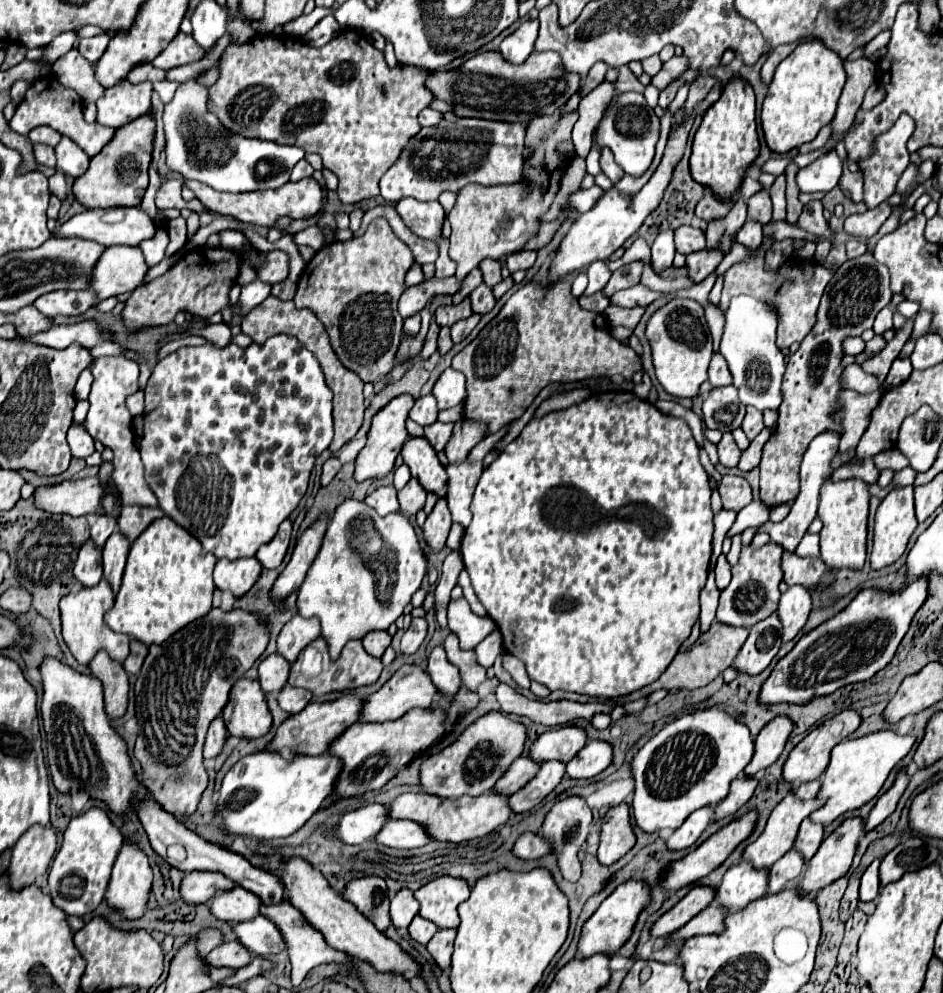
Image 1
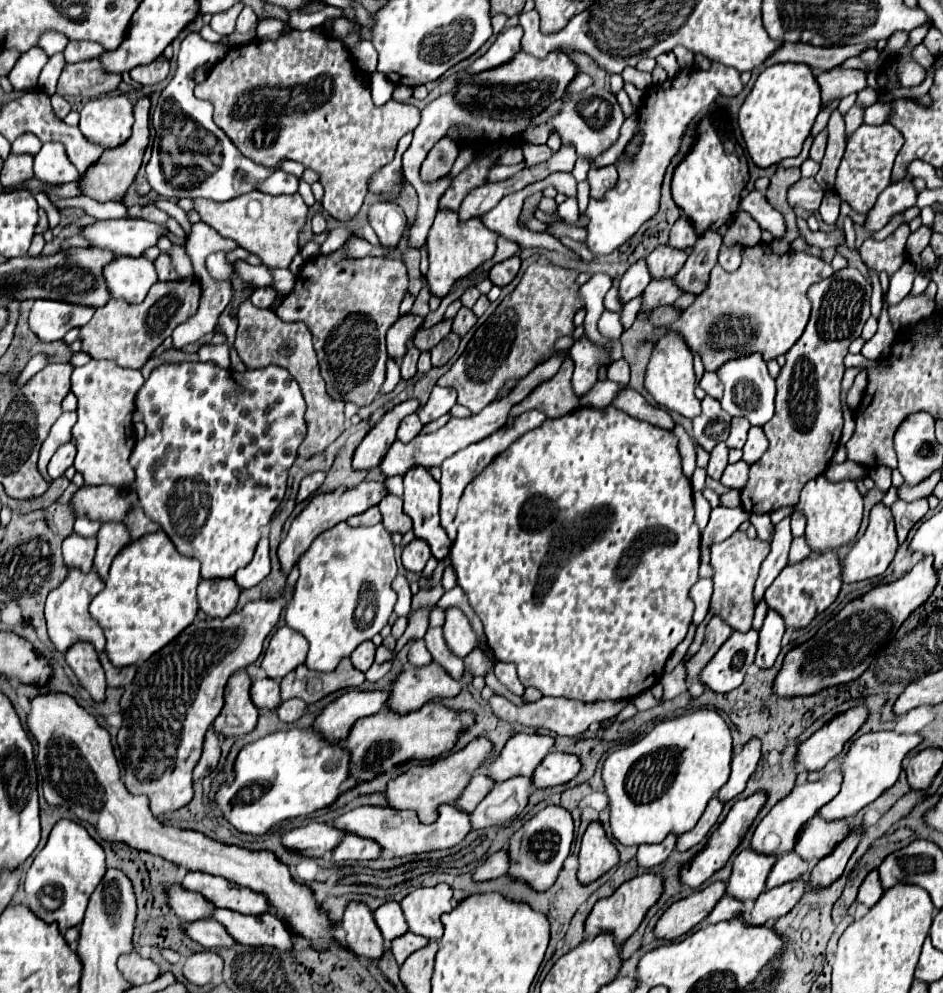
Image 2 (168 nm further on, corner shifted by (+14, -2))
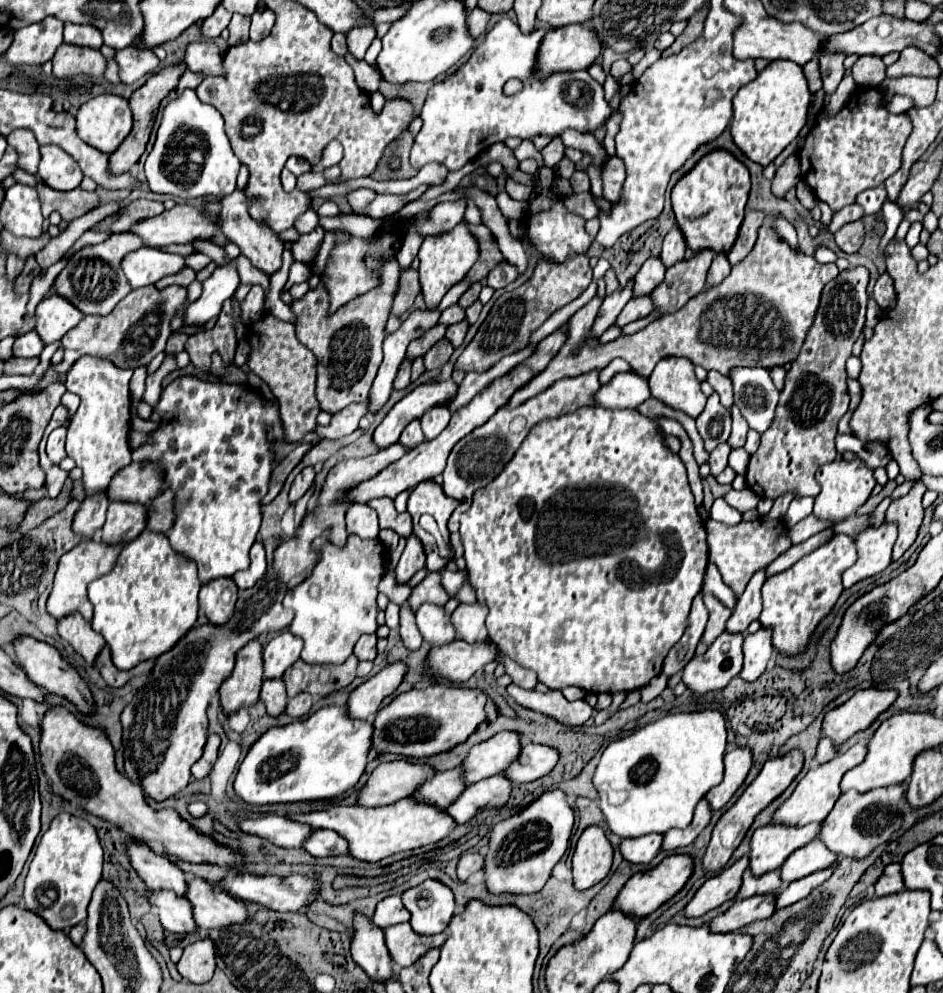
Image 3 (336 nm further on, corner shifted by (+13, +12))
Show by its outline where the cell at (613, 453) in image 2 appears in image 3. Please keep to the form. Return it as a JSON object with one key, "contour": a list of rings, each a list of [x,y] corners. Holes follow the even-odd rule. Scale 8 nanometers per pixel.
{"contour":[[[597,405],[583,407],[573,413],[565,413],[563,417],[533,425],[523,445],[515,451],[515,457],[511,457],[511,461],[505,465],[503,473],[499,473],[499,477],[495,477],[495,481],[491,481],[487,487],[475,491],[467,513],[461,517],[459,535],[465,547],[463,557],[467,561],[469,583],[477,593],[477,601],[489,607],[487,631],[499,651],[519,665],[535,671],[539,681],[549,689],[575,686],[589,693],[629,693],[645,687],[653,677],[661,673],[665,655],[685,631],[691,601],[701,591],[709,557],[705,525],[697,513],[685,465],[679,455],[665,445],[665,435],[661,433],[659,423],[641,415],[637,409],[603,409]],[[557,629],[563,631],[559,639],[555,635]]]}

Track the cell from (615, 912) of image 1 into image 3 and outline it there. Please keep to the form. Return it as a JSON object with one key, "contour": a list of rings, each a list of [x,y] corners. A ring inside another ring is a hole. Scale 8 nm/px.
{"contour":[[[669,855],[665,857],[657,867],[649,869],[649,871],[639,871],[635,873],[619,891],[619,895],[613,901],[613,909],[623,911],[627,917],[635,917],[633,921],[639,921],[641,917],[653,913],[661,903],[665,903],[667,899],[671,899],[689,879],[693,871],[693,859],[689,855]]]}

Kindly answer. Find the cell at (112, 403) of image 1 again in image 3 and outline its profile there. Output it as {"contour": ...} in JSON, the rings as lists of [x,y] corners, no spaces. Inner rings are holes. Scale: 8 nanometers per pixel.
{"contour":[[[81,357],[71,365],[71,371],[67,371],[67,389],[81,397],[81,405],[67,427],[67,455],[83,469],[87,495],[105,491],[115,471],[131,463],[131,375],[133,369],[119,369],[105,357]]]}

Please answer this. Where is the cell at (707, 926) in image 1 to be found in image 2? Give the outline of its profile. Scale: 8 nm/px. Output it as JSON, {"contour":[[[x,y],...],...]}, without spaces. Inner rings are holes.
{"contour":[[[724,895],[718,905],[714,907],[714,911],[706,917],[706,923],[704,925],[714,925],[714,923],[720,923],[720,921],[730,921],[738,915],[744,915],[746,913],[746,905],[744,901],[740,899],[734,899],[730,895]]]}

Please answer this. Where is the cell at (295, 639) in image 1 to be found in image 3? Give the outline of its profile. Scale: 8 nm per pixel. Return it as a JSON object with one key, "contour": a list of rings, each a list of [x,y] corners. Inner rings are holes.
{"contour":[[[289,631],[275,635],[267,647],[263,649],[263,663],[265,663],[265,677],[281,677],[287,667],[291,667],[303,649],[303,641]]]}

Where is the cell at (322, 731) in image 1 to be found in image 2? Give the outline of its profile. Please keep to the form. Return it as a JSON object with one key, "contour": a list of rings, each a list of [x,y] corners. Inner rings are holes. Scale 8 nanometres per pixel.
{"contour":[[[350,691],[340,699],[330,703],[314,721],[314,729],[318,729],[328,743],[344,743],[350,735],[352,725],[362,719],[376,715],[388,701],[388,691]]]}

